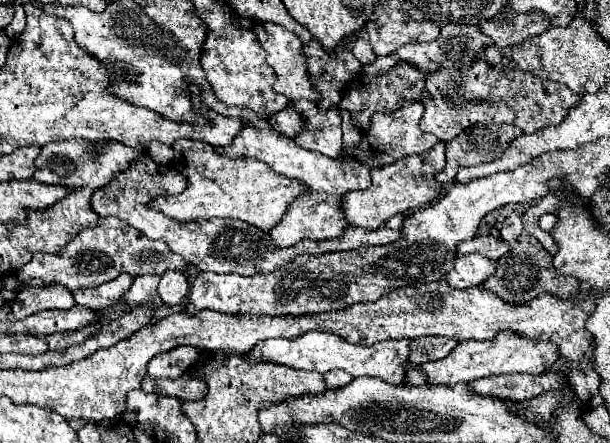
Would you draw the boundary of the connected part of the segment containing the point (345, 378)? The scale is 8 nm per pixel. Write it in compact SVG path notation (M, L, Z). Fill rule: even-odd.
M330 371L324 375L324 381L326 381L328 389L338 389L338 387L348 385L352 381L352 375L346 371Z

